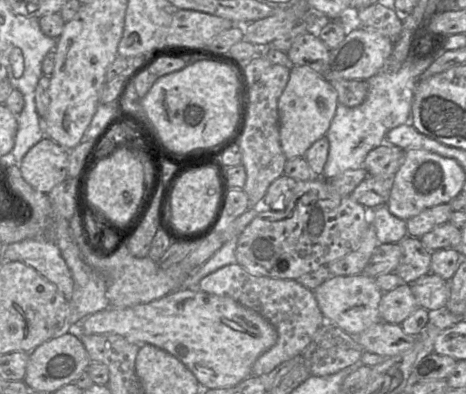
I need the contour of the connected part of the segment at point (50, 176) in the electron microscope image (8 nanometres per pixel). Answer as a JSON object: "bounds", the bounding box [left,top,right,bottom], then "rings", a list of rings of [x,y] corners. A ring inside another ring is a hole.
{"bounds":[21,136,69,194],"rings":[[[45,136],[23,157],[21,176],[33,189],[48,194],[68,177],[69,150]]]}

